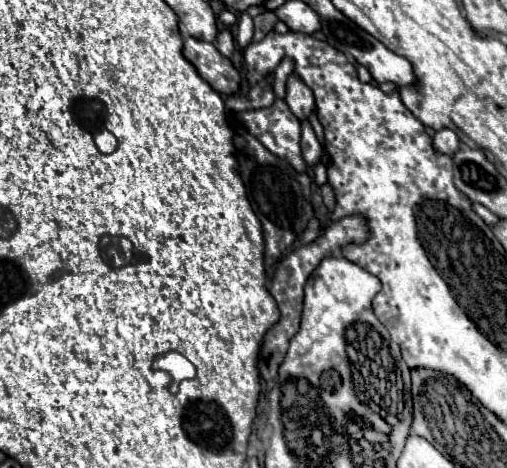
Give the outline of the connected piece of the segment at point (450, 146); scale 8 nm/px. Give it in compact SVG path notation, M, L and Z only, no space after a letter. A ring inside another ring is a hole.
M444 128L444 130L438 130L432 138L432 146L438 154L446 154L446 156L454 156L458 150L460 150L460 140L456 136L456 132Z

